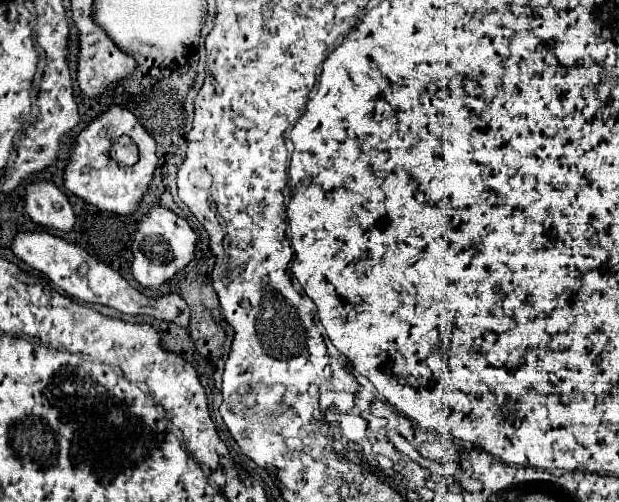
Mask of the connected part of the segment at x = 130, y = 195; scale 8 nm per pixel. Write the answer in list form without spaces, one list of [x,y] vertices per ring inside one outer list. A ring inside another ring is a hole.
[[[111,106],[75,138],[71,162],[65,170],[65,186],[69,192],[83,198],[87,204],[97,206],[99,210],[107,210],[119,216],[129,216],[139,208],[143,196],[147,194],[157,162],[159,158],[155,152],[155,140],[147,134],[147,130],[139,124],[139,120],[129,110]],[[119,136],[129,136],[139,146],[139,162],[133,164],[131,168],[121,168],[109,156],[111,142]]]

